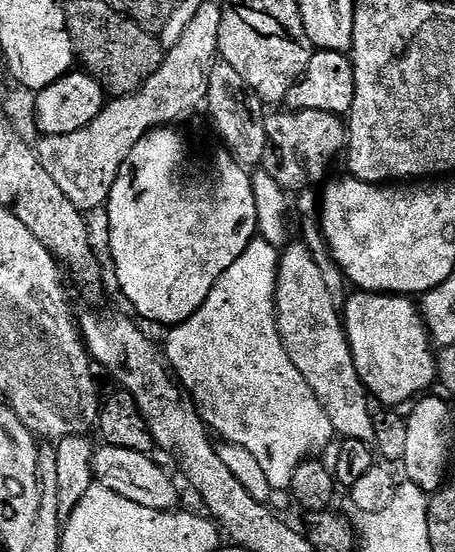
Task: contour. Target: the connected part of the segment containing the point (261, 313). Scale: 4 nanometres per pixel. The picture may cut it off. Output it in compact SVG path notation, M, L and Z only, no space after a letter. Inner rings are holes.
M255 239L252 243L248 243L244 255L240 255L240 259L236 259L236 263L232 263L232 267L228 267L228 271L224 271L224 275L220 275L216 287L212 287L208 299L204 299L202 306L200 306L187 321L173 326L173 328L167 332L170 334L166 337L166 345L164 344L164 356L169 368L172 370L173 376L180 382L181 388L194 398L194 403L198 407L198 413L201 415L202 420L206 422L207 426L209 426L217 436L219 433L219 438L221 438L222 441L230 441L233 445L244 447L244 451L249 451L249 453L260 462L260 467L264 470L264 475L268 475L268 483L271 488L266 504L275 513L284 515L286 514L285 512L294 505L294 500L289 488L296 467L300 467L300 463L311 460L315 455L321 454L318 452L320 452L330 440L333 442L336 434L332 423L328 419L328 415L324 411L324 407L320 407L320 399L316 399L316 395L312 395L312 387L308 387L304 375L300 375L300 371L296 371L296 363L292 363L292 359L288 359L288 351L284 351L284 343L280 339L278 320L274 314L274 296L276 295L276 283L278 282L279 256L279 250L274 249L271 243L261 239Z

